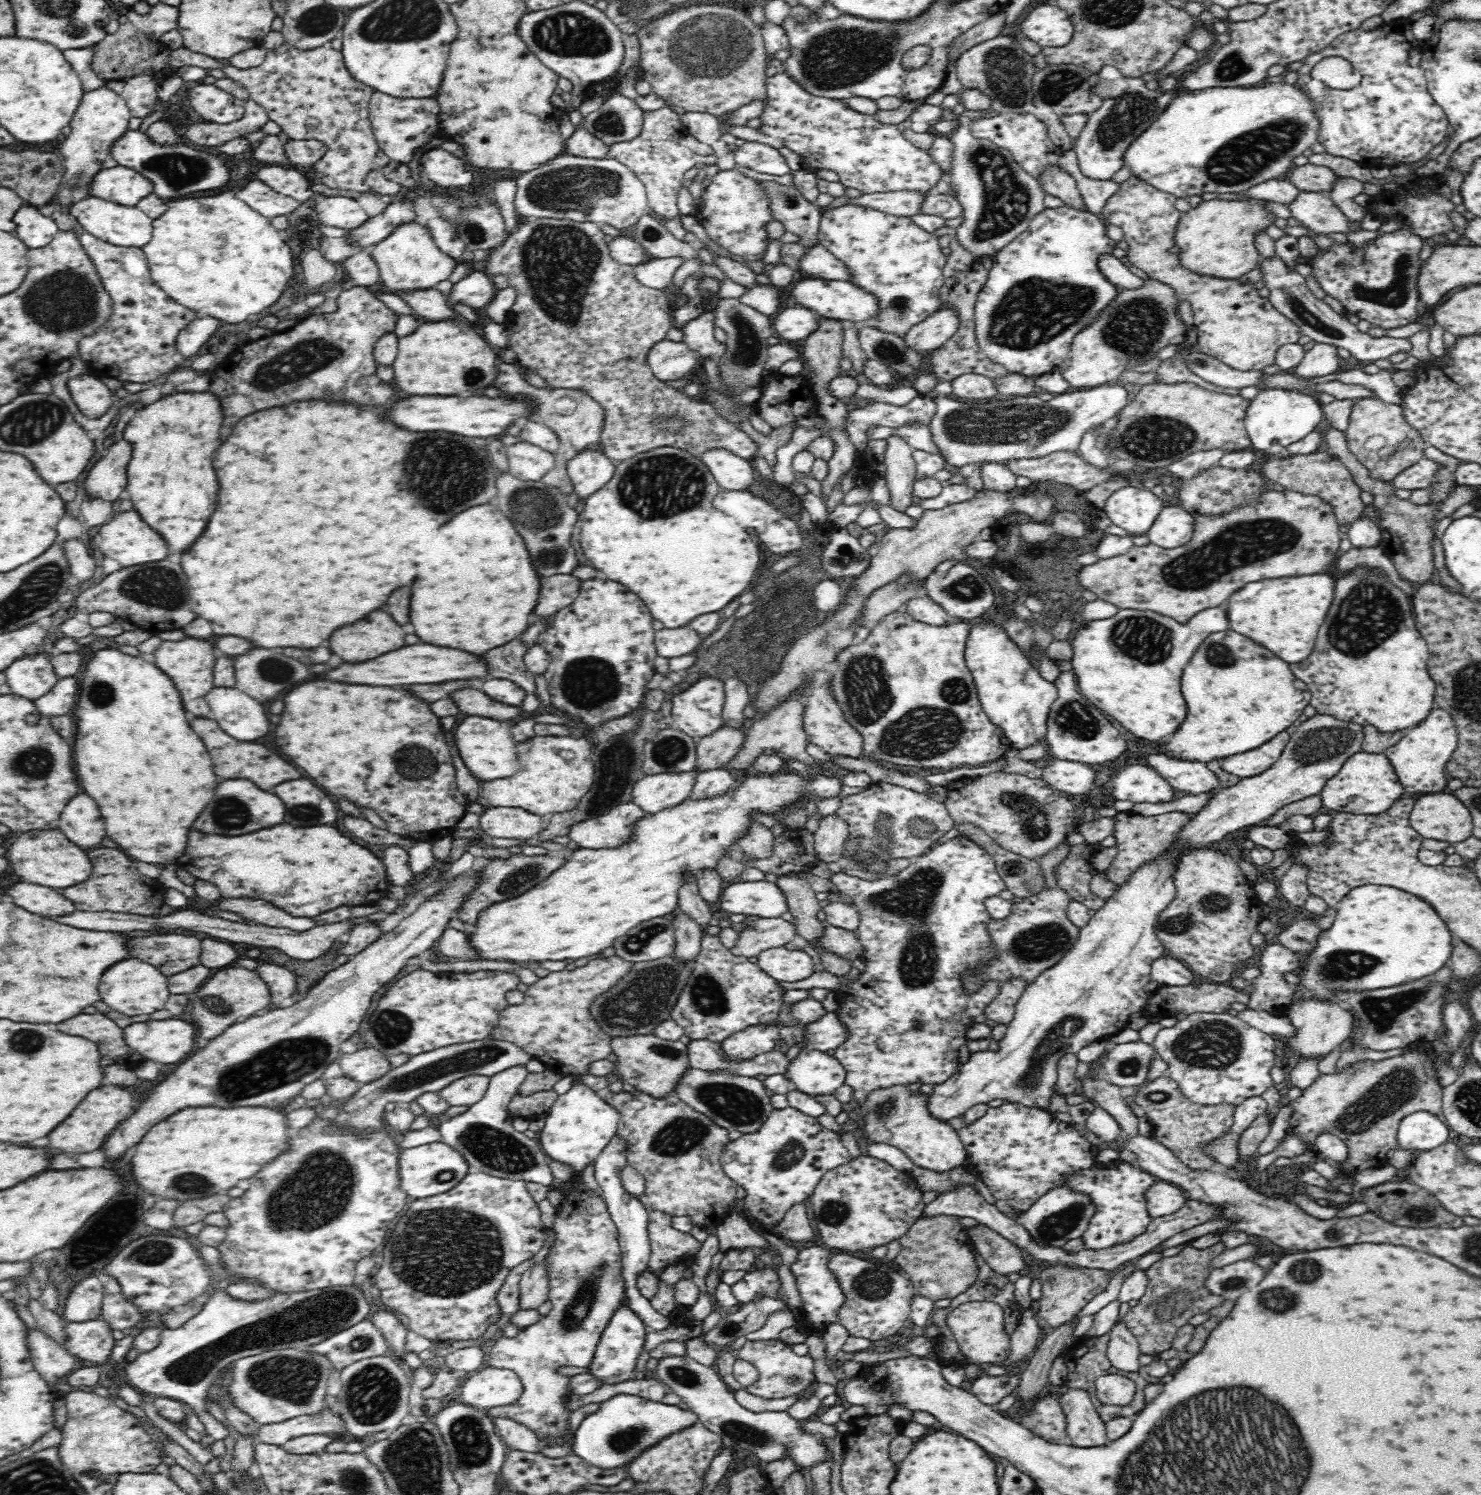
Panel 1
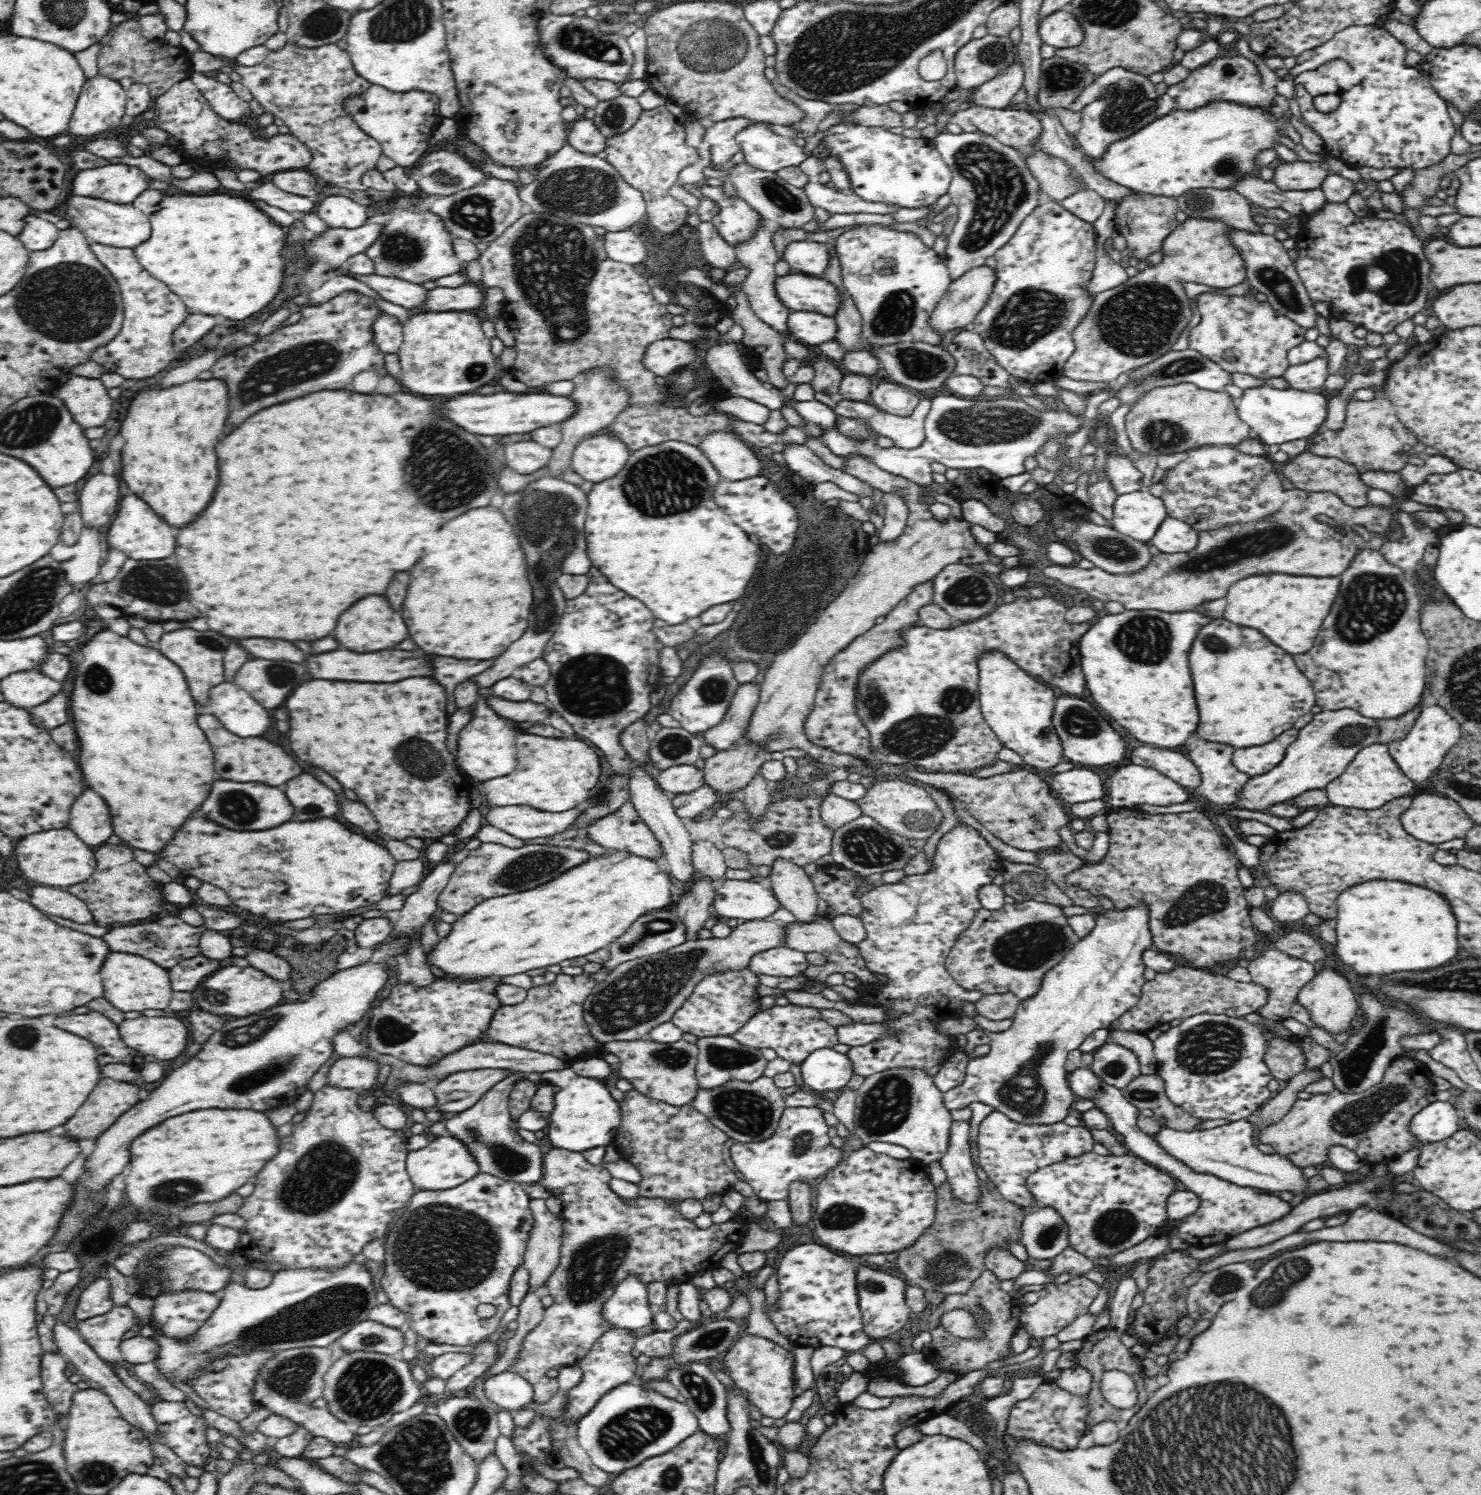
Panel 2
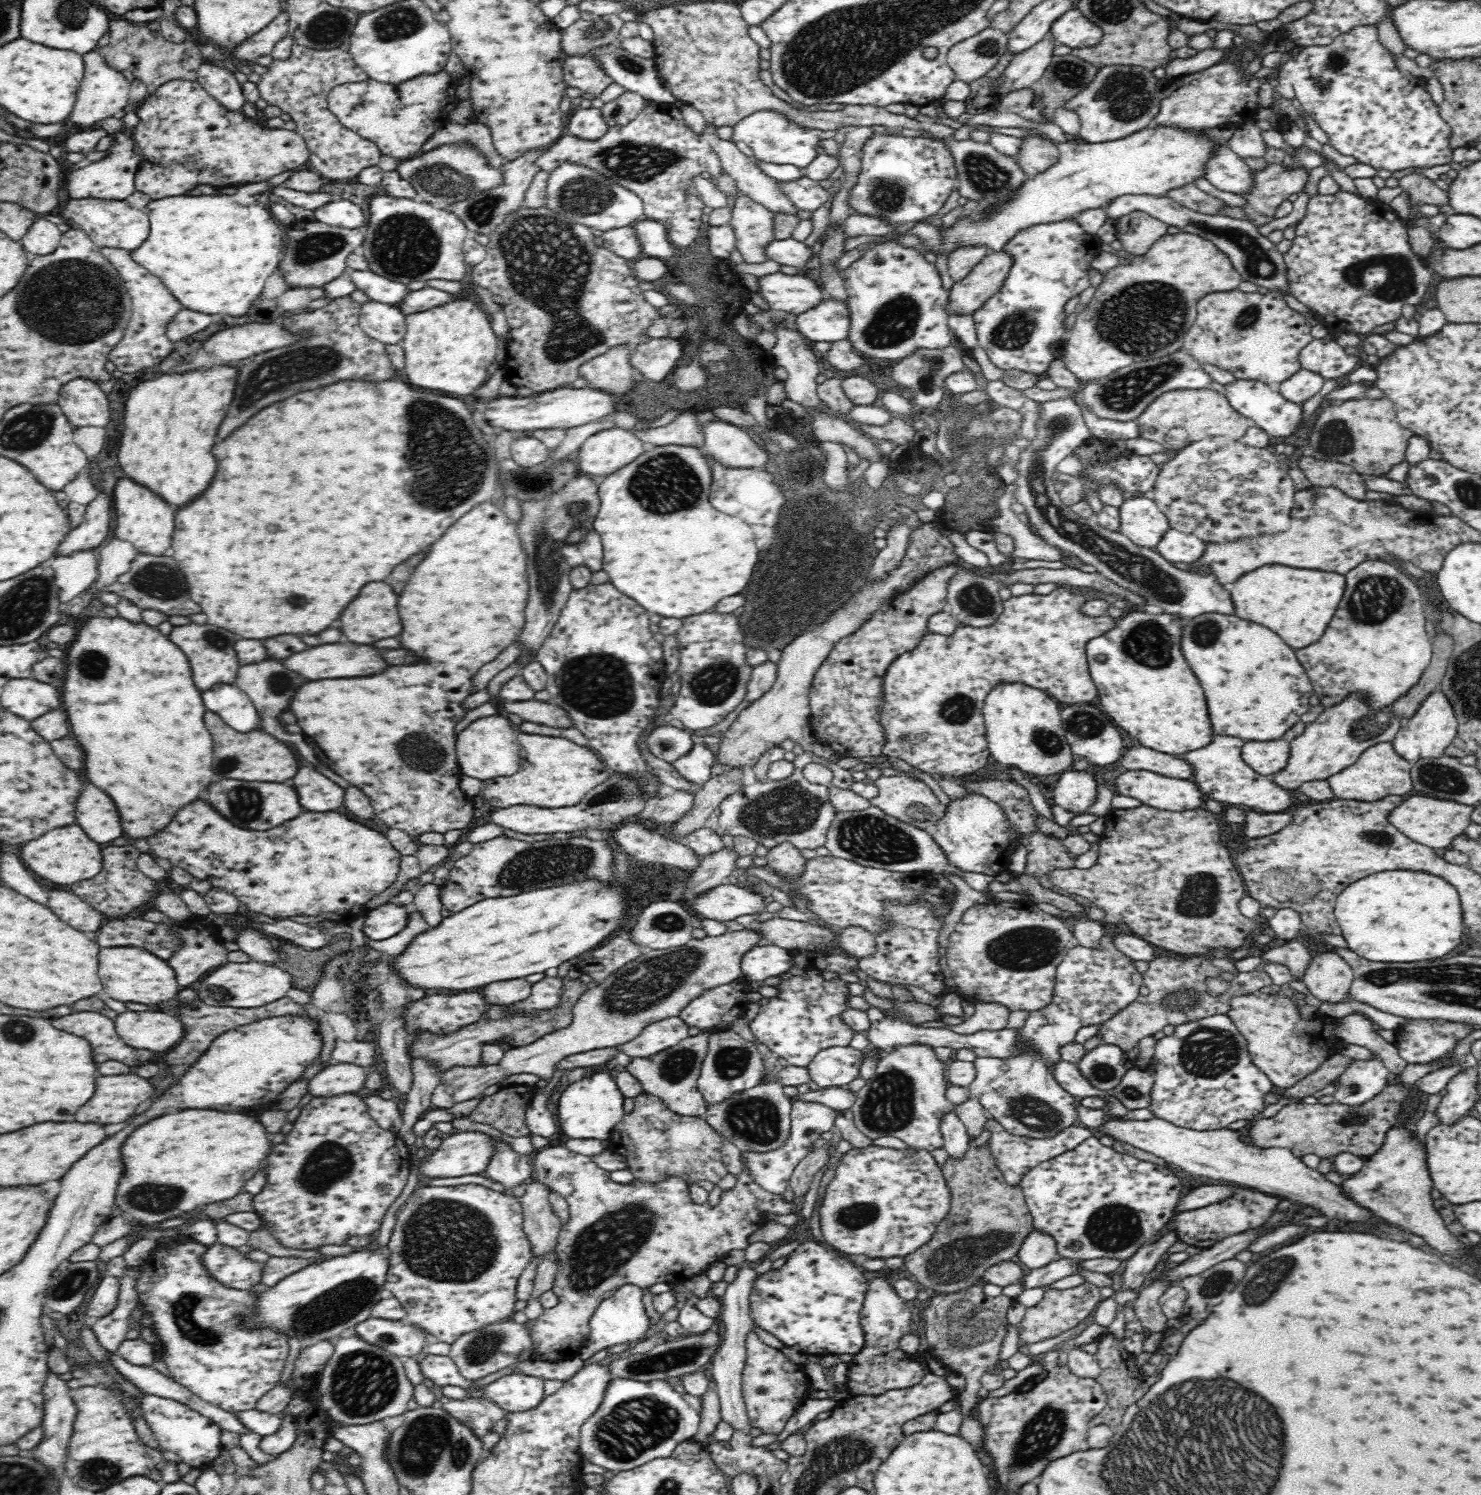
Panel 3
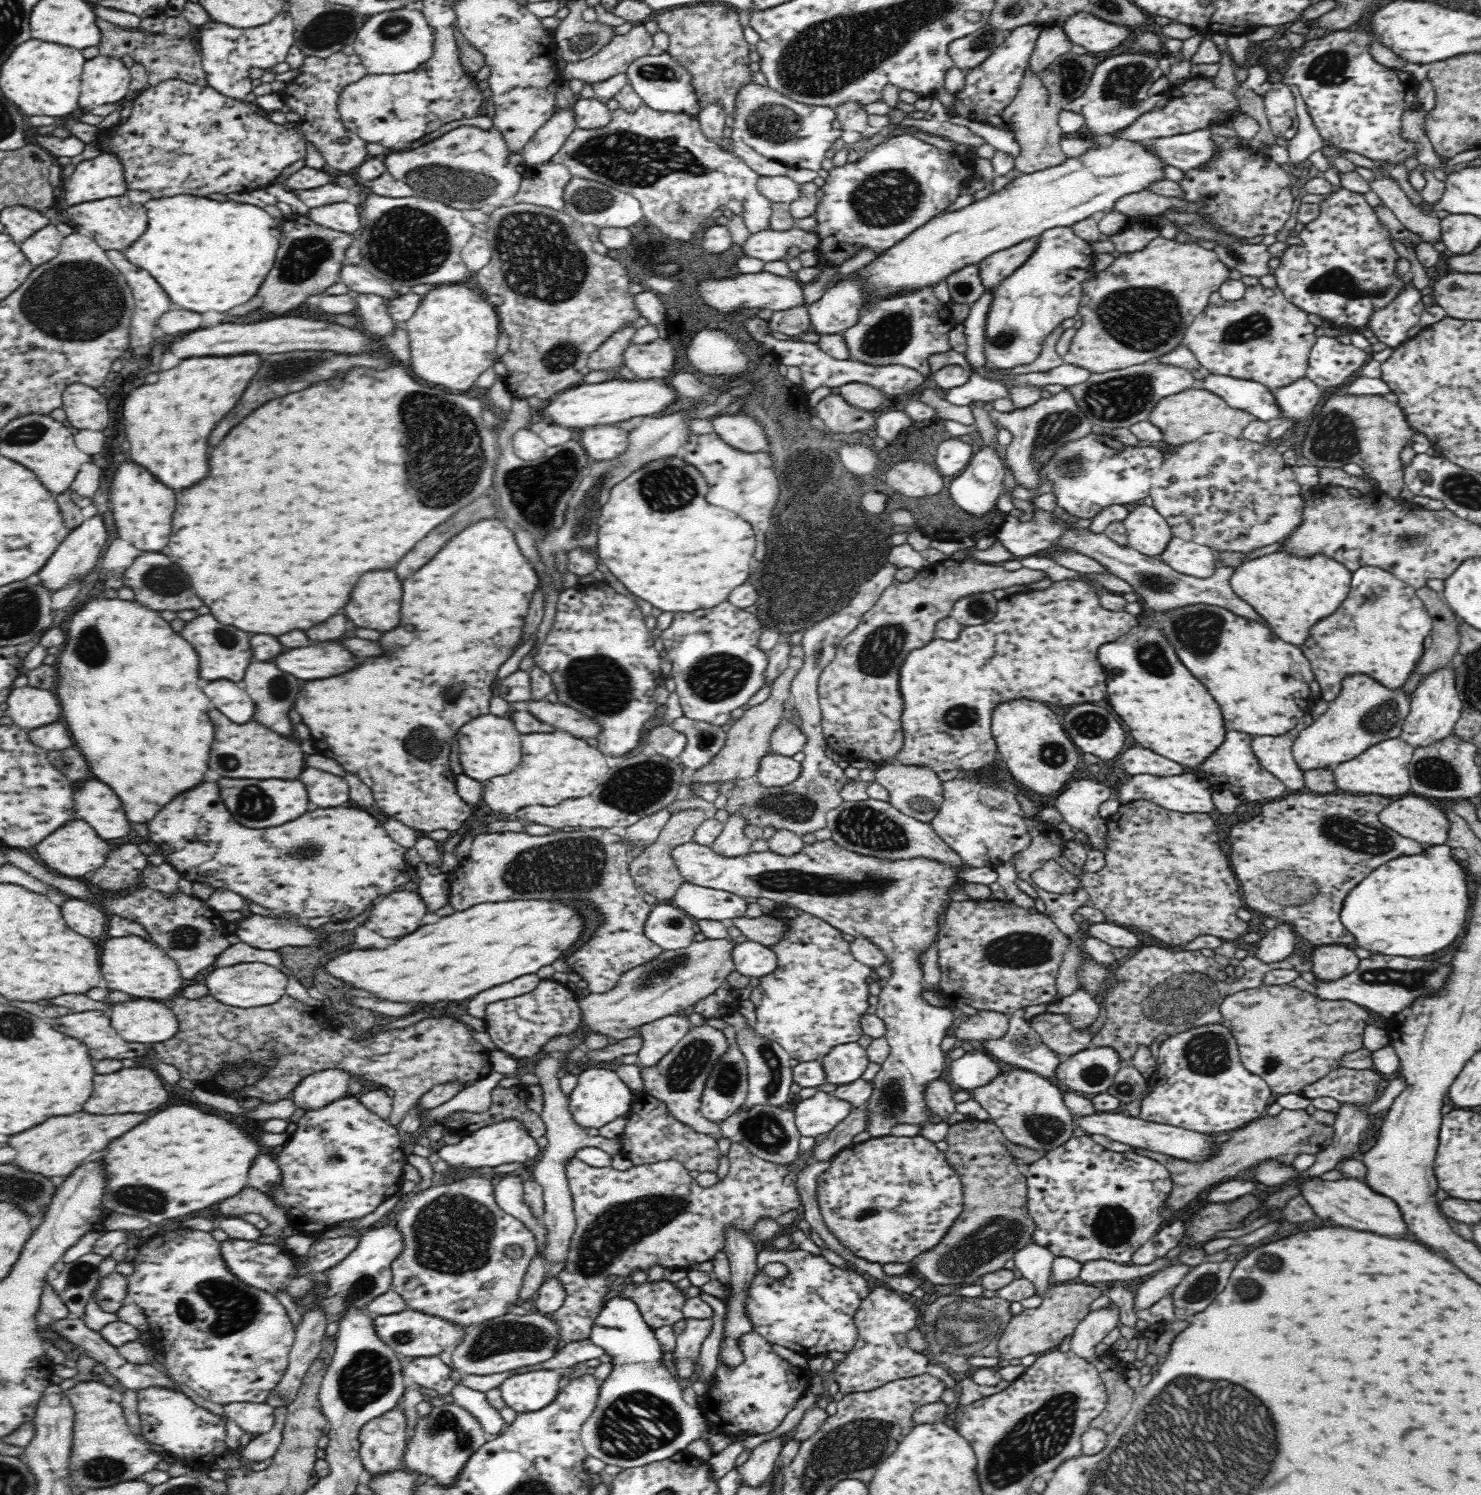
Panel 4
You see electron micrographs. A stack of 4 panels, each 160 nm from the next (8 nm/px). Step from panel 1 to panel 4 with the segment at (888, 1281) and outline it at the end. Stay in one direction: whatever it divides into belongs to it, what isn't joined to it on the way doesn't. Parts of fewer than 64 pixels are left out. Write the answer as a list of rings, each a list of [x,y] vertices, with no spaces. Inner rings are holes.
[[[886,1287],[872,1289],[856,1311],[854,1322],[858,1329],[858,1338],[850,1352],[840,1360],[832,1370],[829,1380],[838,1384],[843,1394],[874,1390],[886,1382],[898,1378],[912,1378],[926,1374],[932,1362],[931,1356],[915,1352],[907,1345],[907,1334],[916,1326],[918,1312],[898,1292]]]

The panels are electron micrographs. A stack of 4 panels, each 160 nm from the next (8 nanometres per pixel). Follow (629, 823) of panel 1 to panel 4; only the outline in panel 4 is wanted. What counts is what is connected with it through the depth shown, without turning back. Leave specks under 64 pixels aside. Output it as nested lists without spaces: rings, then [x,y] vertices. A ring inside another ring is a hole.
[[[831,838],[806,843],[802,850],[796,854],[778,854],[769,848],[764,852],[754,852],[742,856],[724,856],[712,847],[702,846],[696,842],[685,842],[672,851],[672,858],[679,868],[685,882],[706,888],[724,890],[726,892],[744,897],[768,898],[778,905],[792,905],[808,914],[813,914],[842,933],[855,937],[868,939],[874,943],[882,953],[885,961],[890,965],[890,976],[881,984],[878,995],[878,1016],[886,1024],[886,1035],[890,1046],[890,1055],[882,1062],[882,1070],[874,1080],[874,1091],[867,1103],[869,1110],[868,1132],[872,1137],[888,1136],[895,1124],[924,1124],[921,1136],[934,1143],[947,1137],[949,1125],[930,1124],[926,1114],[926,1101],[924,1101],[925,1087],[943,1078],[944,1066],[947,1065],[946,1053],[941,1044],[947,1036],[947,1029],[955,1021],[957,1012],[953,1009],[943,1009],[928,1003],[922,994],[929,992],[923,980],[922,956],[937,942],[937,932],[940,930],[939,916],[945,914],[952,902],[952,893],[961,892],[970,883],[959,877],[962,867],[971,869],[973,866],[962,859],[960,866],[946,864],[925,856],[914,858],[876,858],[858,854],[841,844],[836,844]]]

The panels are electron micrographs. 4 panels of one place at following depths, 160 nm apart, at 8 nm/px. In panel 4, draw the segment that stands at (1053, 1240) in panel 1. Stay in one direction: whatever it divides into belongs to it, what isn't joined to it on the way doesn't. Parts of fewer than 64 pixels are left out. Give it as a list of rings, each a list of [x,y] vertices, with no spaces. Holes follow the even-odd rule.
[[[1034,1242],[1014,1253],[1016,1268],[1035,1287],[1036,1297],[1042,1297],[1052,1286],[1051,1268],[1057,1256],[1048,1248]]]

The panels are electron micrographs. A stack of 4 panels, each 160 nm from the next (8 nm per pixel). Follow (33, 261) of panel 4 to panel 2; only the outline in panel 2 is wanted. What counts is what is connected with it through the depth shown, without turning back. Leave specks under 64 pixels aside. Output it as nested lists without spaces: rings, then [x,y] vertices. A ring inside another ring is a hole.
[[[32,213],[26,218],[26,226],[17,236],[23,246],[30,252],[46,250],[51,247],[58,238],[60,230],[49,221],[46,221]]]

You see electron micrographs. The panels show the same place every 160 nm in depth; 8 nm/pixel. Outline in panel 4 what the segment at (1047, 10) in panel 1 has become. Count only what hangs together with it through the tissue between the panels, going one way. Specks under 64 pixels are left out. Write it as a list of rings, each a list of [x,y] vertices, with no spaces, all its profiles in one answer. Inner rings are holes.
[[[1087,10],[1072,15],[1064,23],[1063,29],[1074,45],[1082,46],[1090,52],[1114,52],[1123,49],[1130,34],[1126,26],[1104,22]]]

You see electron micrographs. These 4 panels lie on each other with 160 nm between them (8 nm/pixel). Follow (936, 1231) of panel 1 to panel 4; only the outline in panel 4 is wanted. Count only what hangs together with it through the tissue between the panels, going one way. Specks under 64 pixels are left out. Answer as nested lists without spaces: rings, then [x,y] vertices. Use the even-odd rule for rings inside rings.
[[[970,1118],[964,1121],[956,1122],[949,1126],[947,1137],[945,1138],[948,1143],[948,1150],[946,1150],[946,1159],[947,1161],[956,1169],[956,1172],[960,1175],[961,1181],[963,1182],[964,1189],[964,1210],[958,1215],[958,1218],[955,1220],[955,1223],[952,1225],[952,1228],[944,1235],[944,1238],[940,1241],[940,1244],[937,1244],[932,1250],[928,1252],[923,1252],[919,1254],[914,1263],[918,1272],[922,1274],[924,1279],[930,1280],[934,1284],[960,1284],[960,1287],[977,1283],[979,1278],[983,1276],[984,1271],[996,1272],[997,1270],[1004,1269],[1004,1264],[1008,1260],[1012,1259],[1014,1253],[1017,1250],[1020,1250],[1022,1247],[1028,1246],[1033,1242],[1032,1236],[1035,1230],[1034,1219],[1031,1217],[1027,1207],[1027,1175],[1025,1170],[1021,1168],[1018,1164],[1014,1155],[1008,1151],[1006,1147],[1007,1138],[1004,1136],[1004,1133],[998,1128],[998,1125],[991,1121],[980,1121],[977,1118]]]

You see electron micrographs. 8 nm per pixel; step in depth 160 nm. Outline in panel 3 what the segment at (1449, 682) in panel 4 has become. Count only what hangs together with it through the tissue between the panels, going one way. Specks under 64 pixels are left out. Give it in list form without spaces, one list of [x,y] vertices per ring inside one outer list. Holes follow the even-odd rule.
[[[1437,689],[1424,698],[1414,716],[1403,720],[1400,730],[1391,743],[1396,752],[1411,763],[1416,762],[1418,758],[1438,758],[1454,740],[1458,726],[1459,722],[1452,703],[1444,691]]]

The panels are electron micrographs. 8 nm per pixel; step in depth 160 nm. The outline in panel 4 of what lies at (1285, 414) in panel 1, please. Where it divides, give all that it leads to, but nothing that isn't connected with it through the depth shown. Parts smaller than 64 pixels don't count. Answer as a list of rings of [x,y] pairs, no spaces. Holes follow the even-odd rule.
[[[1210,372],[1194,382],[1224,399],[1232,408],[1246,410],[1258,420],[1280,418],[1273,390],[1260,383]]]

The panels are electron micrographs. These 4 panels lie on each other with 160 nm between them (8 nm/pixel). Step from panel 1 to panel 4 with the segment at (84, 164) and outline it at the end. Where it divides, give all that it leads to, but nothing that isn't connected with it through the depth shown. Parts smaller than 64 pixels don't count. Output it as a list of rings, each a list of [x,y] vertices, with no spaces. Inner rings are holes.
[[[100,54],[85,60],[81,77],[80,106],[84,110],[121,102],[128,94],[131,75],[121,58]]]

